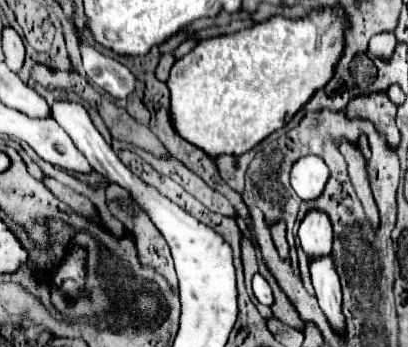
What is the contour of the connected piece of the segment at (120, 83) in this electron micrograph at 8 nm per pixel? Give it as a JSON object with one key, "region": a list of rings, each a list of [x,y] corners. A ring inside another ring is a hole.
{"region":[[[81,43],[81,55],[85,73],[97,87],[107,91],[115,99],[125,99],[133,93],[135,77],[123,63],[83,43]]]}

